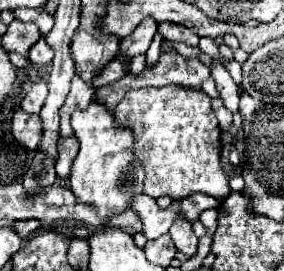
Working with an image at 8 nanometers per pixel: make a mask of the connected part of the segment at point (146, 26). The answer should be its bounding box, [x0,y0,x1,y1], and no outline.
[120,17,158,57]

